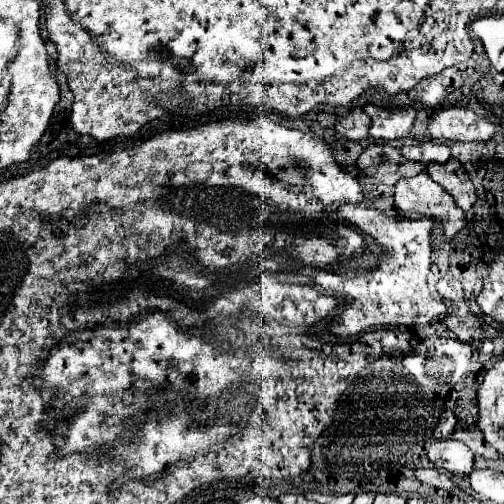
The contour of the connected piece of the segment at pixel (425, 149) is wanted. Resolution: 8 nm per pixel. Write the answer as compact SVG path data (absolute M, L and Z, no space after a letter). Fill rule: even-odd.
M425 142L425 144L415 144L413 148L405 146L401 152L407 158L411 158L411 154L413 154L413 160L419 160L419 162L431 162L431 160L445 162L451 156L449 146L443 142Z

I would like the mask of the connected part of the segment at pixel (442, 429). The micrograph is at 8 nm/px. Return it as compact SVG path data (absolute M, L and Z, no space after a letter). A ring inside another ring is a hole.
M451 410L445 412L445 414L441 414L441 420L439 420L439 424L437 424L437 428L435 428L433 434L437 438L449 438L454 433L456 422L456 416Z

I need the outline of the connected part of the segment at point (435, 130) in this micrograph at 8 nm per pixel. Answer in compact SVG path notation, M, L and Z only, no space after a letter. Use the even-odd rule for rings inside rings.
M447 108L437 112L437 116L429 124L429 132L437 140L489 140L495 134L495 126L475 114L471 108Z

